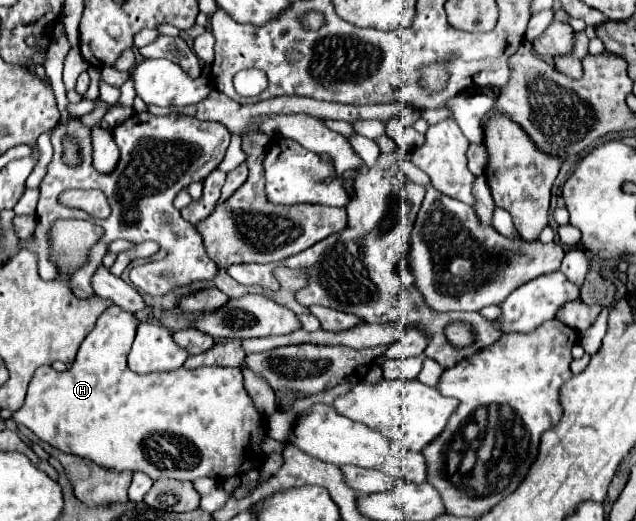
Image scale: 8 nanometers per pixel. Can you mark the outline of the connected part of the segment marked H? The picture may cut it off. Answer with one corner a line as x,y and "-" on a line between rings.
117,305
107,307
99,319
95,321
93,331
85,337
85,341
79,347
79,353
75,357
75,361
71,363
71,367
63,373
59,371
49,371
49,367
41,367
37,369
33,381
29,383
29,391
27,391
27,399
23,403
23,407
17,411
17,423
25,425
27,429
31,429
41,441
49,443
51,447
69,453
69,455
77,455
83,459
89,459
105,469
111,471
143,471
147,473
151,479
159,479
159,477
171,477
171,479
181,479
181,481
195,481
197,477
227,477
227,475
239,475
243,471
243,463
245,463
245,455
247,449
253,449
261,445
263,437
265,437
265,427
263,427
263,419
253,403
253,399
249,397
249,393
243,387
243,375
239,369
231,369
231,367
199,367
199,369
175,369
175,371
157,371
157,373
147,373
147,375
137,375
127,367
127,353
129,353
134,337
135,329
137,329
137,317
119,309

